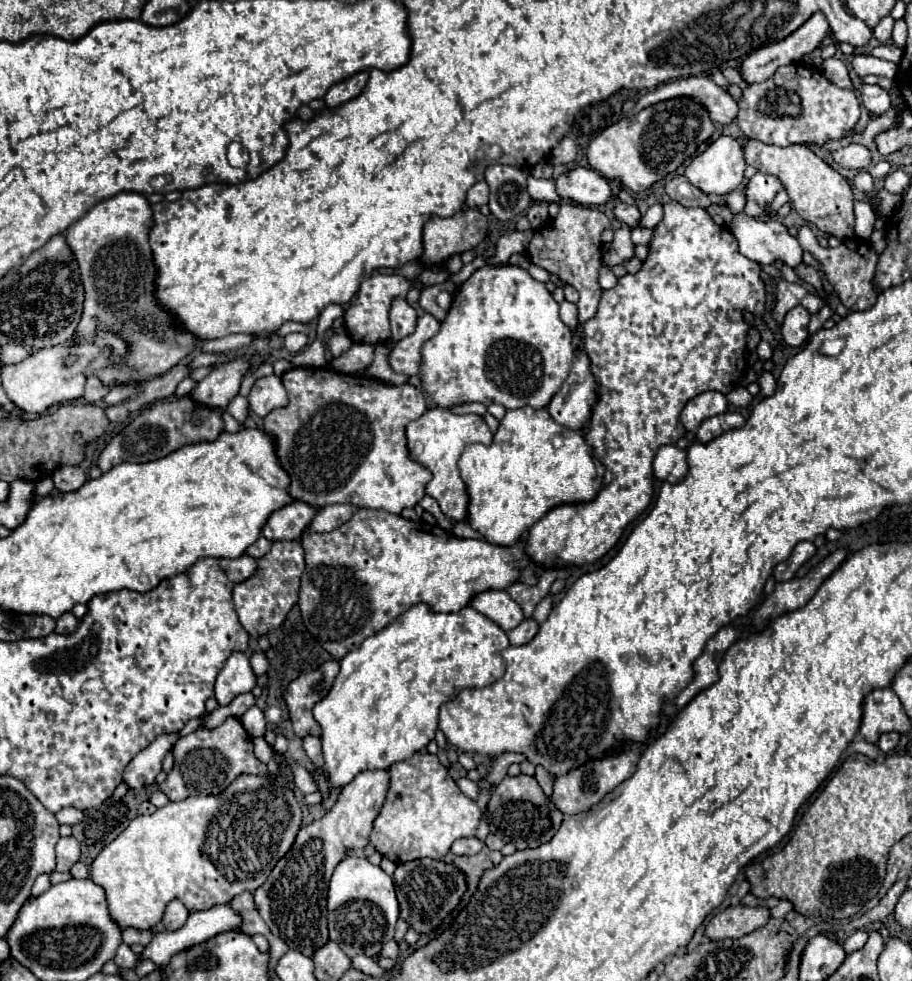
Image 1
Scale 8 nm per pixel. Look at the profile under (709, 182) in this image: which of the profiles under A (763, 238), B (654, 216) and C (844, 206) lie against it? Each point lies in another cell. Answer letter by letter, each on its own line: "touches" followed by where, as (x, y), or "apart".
A: apart
B: apart
C: touches (743, 153)

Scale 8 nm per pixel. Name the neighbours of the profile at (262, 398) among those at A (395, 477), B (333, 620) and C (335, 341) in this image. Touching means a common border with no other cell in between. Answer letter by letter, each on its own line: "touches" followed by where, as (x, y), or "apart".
A: touches (282, 406)
B: apart
C: apart

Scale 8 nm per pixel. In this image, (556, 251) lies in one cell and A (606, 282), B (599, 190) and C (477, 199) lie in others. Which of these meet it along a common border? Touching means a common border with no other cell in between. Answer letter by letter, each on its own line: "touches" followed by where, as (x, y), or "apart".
A: touches (598, 278)
B: touches (579, 204)
C: apart

